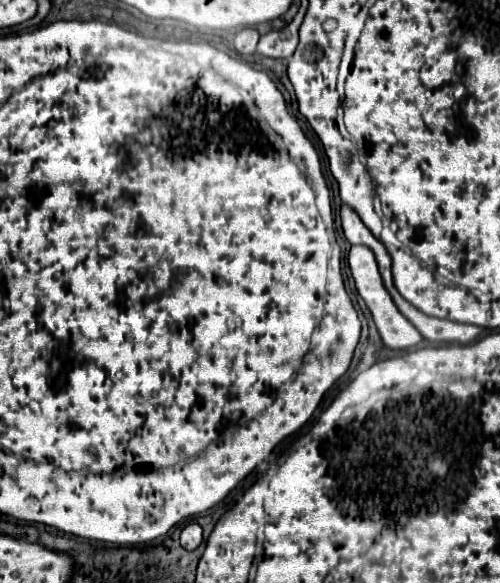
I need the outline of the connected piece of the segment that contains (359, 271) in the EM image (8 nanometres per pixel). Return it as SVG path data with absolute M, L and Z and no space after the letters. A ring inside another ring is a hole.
M360 245L358 247L352 247L350 253L348 253L348 263L350 263L352 277L356 281L356 289L358 289L360 297L364 299L364 303L368 305L370 313L372 313L372 319L374 319L374 323L378 327L378 333L380 333L384 345L390 347L390 349L404 351L404 349L412 349L418 343L422 343L424 337L416 331L416 327L410 321L406 321L402 317L402 313L396 309L392 297L388 295L388 291L386 291L386 287L382 283L382 277L378 273L378 265L376 265L376 259L374 259L374 253L368 247L360 247Z

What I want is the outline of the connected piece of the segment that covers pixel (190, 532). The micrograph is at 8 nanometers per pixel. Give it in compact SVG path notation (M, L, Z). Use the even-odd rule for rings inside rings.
M188 523L180 535L180 543L186 551L194 551L202 543L202 527L198 523Z

